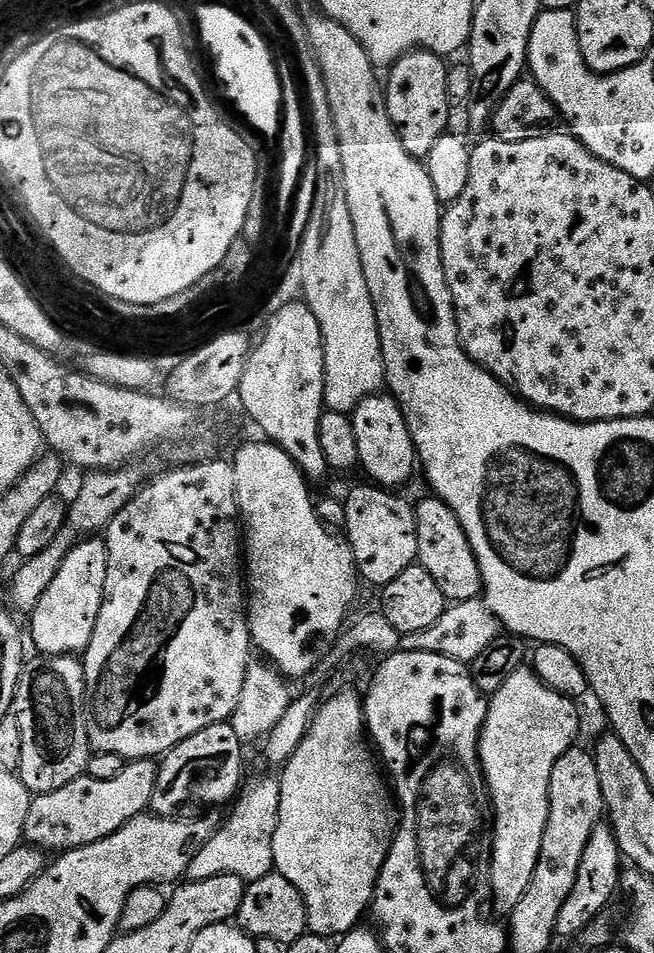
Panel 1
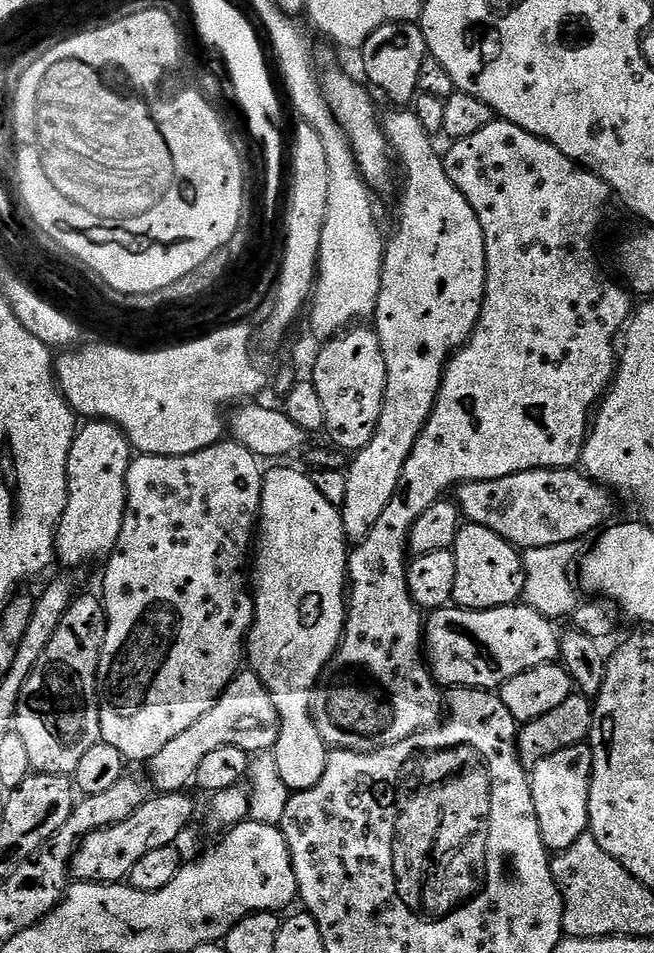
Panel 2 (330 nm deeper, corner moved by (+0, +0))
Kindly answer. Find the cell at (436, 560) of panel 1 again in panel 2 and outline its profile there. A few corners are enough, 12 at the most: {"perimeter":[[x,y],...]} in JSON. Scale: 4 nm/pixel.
{"perimeter":[[465,523],[450,551],[455,607],[515,604],[521,549]]}

